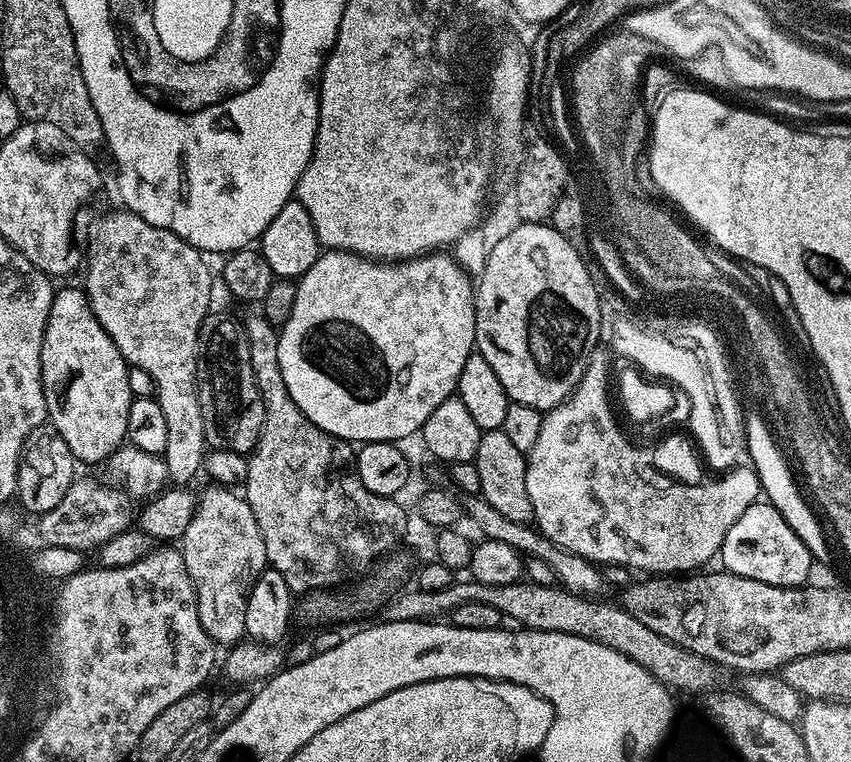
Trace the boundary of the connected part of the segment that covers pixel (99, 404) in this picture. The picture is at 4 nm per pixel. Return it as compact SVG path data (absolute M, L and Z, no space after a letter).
M83 287L64 288L52 297L50 314L46 318L46 330L42 338L40 355L40 373L44 397L48 407L48 420L66 438L73 456L81 465L100 464L116 455L116 451L125 443L128 431L126 418L134 399L128 381L129 363L114 346L110 334L102 330L98 318L88 301L88 293Z

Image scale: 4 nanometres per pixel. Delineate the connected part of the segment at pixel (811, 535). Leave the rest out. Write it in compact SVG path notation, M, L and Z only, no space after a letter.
M755 418L746 424L746 456L752 459L749 460L751 467L755 468L758 474L760 487L767 503L774 505L778 514L782 514L782 518L786 518L790 530L794 530L794 534L798 534L798 538L802 538L806 550L810 550L813 561L827 561L830 544L820 528L820 521L804 501L792 469L788 467L787 461L784 460L784 456L776 444L775 437L763 419Z

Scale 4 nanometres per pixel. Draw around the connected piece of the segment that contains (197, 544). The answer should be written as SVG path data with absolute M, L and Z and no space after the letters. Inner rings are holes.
M208 486L199 499L194 518L190 526L186 526L186 534L182 538L182 551L186 570L196 587L196 609L198 618L206 630L206 634L217 646L235 646L246 636L246 604L248 591L252 583L260 577L260 573L269 567L266 558L266 542L262 542L262 530L258 530L258 522L254 522L254 510L250 510L248 501L243 495L234 493L224 486Z

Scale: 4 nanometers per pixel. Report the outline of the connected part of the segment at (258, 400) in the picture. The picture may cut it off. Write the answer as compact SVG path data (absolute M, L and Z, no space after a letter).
M210 314L202 322L196 347L196 389L198 402L202 406L202 422L204 433L208 439L209 449L221 448L245 454L251 453L260 440L260 431L264 425L264 403L254 378L254 370L250 366L250 350L248 349L248 333L236 320L228 316Z

